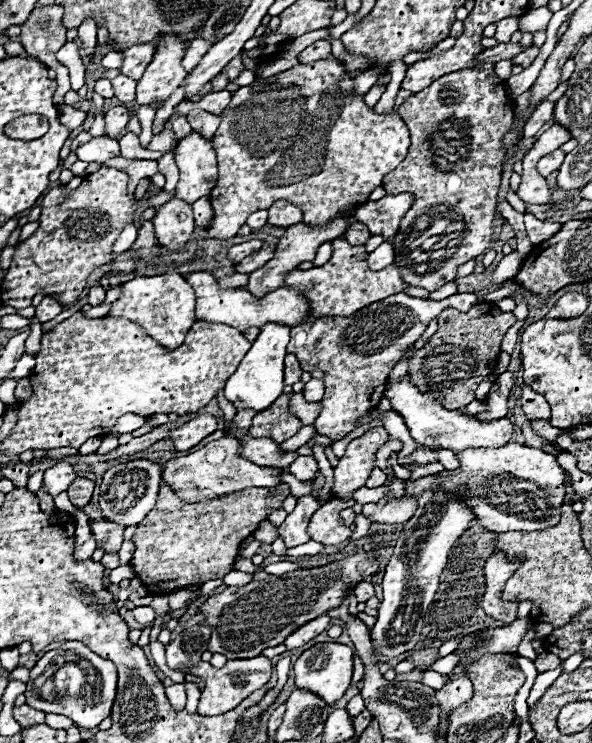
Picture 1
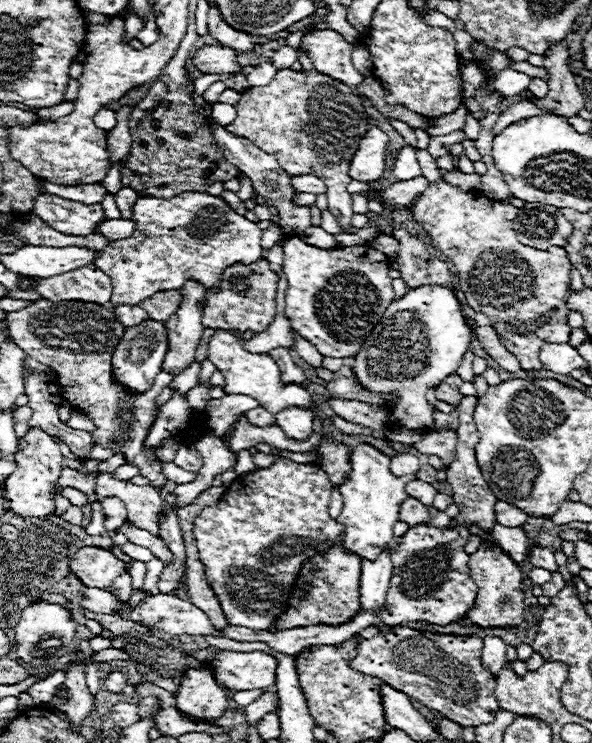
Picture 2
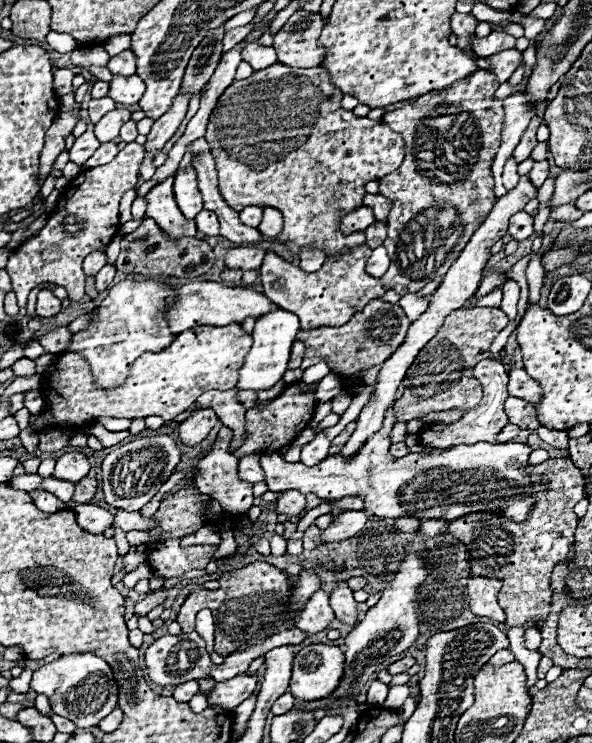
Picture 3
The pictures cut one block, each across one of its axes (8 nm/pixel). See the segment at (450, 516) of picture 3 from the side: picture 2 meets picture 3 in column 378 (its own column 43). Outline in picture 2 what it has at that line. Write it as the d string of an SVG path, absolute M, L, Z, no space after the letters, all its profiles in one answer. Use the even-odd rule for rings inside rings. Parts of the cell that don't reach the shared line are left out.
M30 430L28 436L18 438L16 452L16 470L6 480L4 498L8 508L24 518L44 518L56 510L54 504L54 488L62 470L62 454L58 444L42 430Z

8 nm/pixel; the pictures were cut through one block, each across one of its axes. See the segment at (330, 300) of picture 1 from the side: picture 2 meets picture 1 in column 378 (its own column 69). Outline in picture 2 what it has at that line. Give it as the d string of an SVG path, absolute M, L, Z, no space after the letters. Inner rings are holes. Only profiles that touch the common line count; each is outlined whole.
M94 264L82 266L48 280L40 280L36 292L52 302L60 300L84 300L94 304L106 304L112 296L110 278Z

